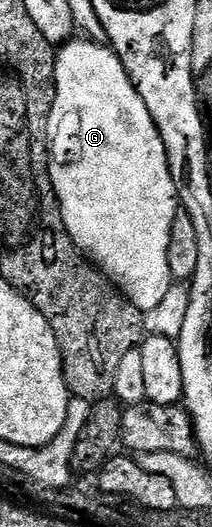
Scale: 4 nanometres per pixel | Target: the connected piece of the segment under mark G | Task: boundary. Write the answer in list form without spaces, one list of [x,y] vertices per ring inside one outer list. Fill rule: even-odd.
[[[71,40],[71,41],[69,41],[69,42],[67,42],[67,43],[66,43],[66,44],[65,44],[65,45],[62,45],[62,46],[61,46],[61,47],[60,47],[60,49],[58,49],[58,50],[57,50],[57,51],[56,51],[56,54],[55,54],[55,57],[56,57],[56,60],[57,60],[57,63],[56,63],[56,64],[55,64],[55,88],[56,88],[56,89],[57,89],[57,95],[56,95],[56,96],[55,96],[55,100],[54,100],[54,101],[53,101],[53,107],[52,107],[52,108],[51,108],[51,116],[50,116],[50,117],[49,117],[49,160],[50,160],[50,163],[49,163],[49,175],[50,175],[50,176],[51,176],[51,180],[52,180],[52,181],[53,181],[53,190],[54,190],[54,191],[55,191],[55,193],[57,193],[57,203],[59,203],[59,204],[60,204],[60,205],[61,205],[61,218],[62,218],[62,219],[63,219],[63,221],[64,221],[64,222],[65,222],[65,230],[66,230],[66,231],[67,231],[67,233],[69,233],[69,234],[70,234],[70,236],[71,236],[71,237],[73,237],[73,243],[75,243],[75,244],[76,244],[76,245],[77,245],[77,249],[78,249],[78,250],[80,250],[80,251],[81,251],[81,253],[82,253],[82,254],[84,254],[84,255],[86,255],[86,256],[88,256],[88,257],[89,257],[89,258],[90,258],[90,259],[91,259],[91,261],[92,261],[92,263],[93,263],[93,265],[94,265],[94,266],[96,266],[96,267],[97,267],[97,269],[98,269],[98,270],[100,270],[100,271],[101,271],[101,273],[102,273],[102,274],[104,274],[104,275],[105,275],[105,277],[106,277],[106,278],[108,278],[108,279],[109,279],[109,281],[110,281],[110,282],[112,282],[112,283],[113,283],[113,285],[114,285],[114,286],[116,286],[116,287],[117,287],[117,289],[118,289],[118,290],[120,290],[120,291],[121,291],[121,293],[122,293],[122,294],[124,294],[124,296],[125,296],[125,298],[126,298],[126,299],[127,299],[127,300],[128,300],[128,301],[129,301],[129,302],[130,302],[130,303],[131,303],[131,304],[135,304],[135,308],[136,308],[136,309],[137,309],[137,310],[140,310],[140,311],[142,311],[142,312],[144,312],[144,311],[147,311],[147,310],[151,310],[151,309],[153,309],[153,308],[155,308],[155,306],[156,306],[156,305],[157,305],[157,304],[160,304],[160,303],[162,303],[162,301],[163,301],[163,296],[166,296],[166,295],[167,295],[167,292],[168,292],[168,290],[169,290],[169,288],[170,288],[170,287],[171,287],[171,280],[169,280],[169,277],[171,277],[171,271],[170,271],[170,269],[169,269],[169,261],[168,261],[168,260],[167,260],[167,248],[168,248],[168,247],[169,247],[169,245],[170,245],[170,244],[171,244],[171,228],[172,228],[172,227],[173,227],[173,221],[174,221],[174,220],[175,220],[175,216],[176,216],[176,215],[177,215],[177,213],[179,213],[179,199],[178,199],[178,196],[177,196],[177,189],[176,189],[176,188],[175,188],[175,184],[174,184],[174,183],[173,183],[173,181],[172,181],[172,180],[171,180],[171,176],[170,176],[170,175],[169,175],[169,171],[168,171],[168,169],[166,169],[166,167],[165,167],[165,166],[164,166],[164,165],[161,165],[161,164],[165,164],[165,163],[167,163],[167,152],[166,152],[166,151],[165,151],[165,145],[164,145],[164,144],[163,144],[163,140],[162,140],[162,139],[161,139],[161,137],[160,137],[160,136],[159,136],[159,132],[158,132],[158,131],[157,131],[157,129],[156,129],[156,128],[155,128],[155,120],[151,120],[151,112],[147,112],[147,104],[143,104],[143,100],[142,100],[142,99],[141,99],[141,97],[140,97],[140,96],[139,96],[139,92],[138,92],[138,91],[137,91],[137,89],[135,89],[135,87],[134,87],[134,86],[133,86],[133,82],[132,82],[132,81],[131,81],[131,80],[130,80],[130,78],[129,78],[129,74],[128,74],[128,73],[127,73],[127,72],[126,72],[126,71],[125,71],[125,69],[124,69],[124,68],[123,68],[123,64],[122,64],[122,63],[121,63],[121,62],[120,62],[120,60],[119,60],[119,59],[118,59],[118,58],[117,58],[117,55],[116,55],[116,54],[114,54],[114,53],[113,53],[113,51],[112,51],[112,49],[110,49],[110,47],[109,47],[109,46],[108,46],[108,45],[105,45],[105,44],[102,44],[102,46],[100,46],[100,44],[99,44],[99,43],[97,43],[97,42],[77,42],[77,41],[78,41],[78,40]],[[133,162],[159,162],[159,164],[160,164],[160,165],[161,165],[161,166],[141,166],[141,167],[139,167],[139,168],[138,168],[138,170],[137,170],[137,171],[135,171],[135,172],[134,172],[134,174],[133,174]]]

